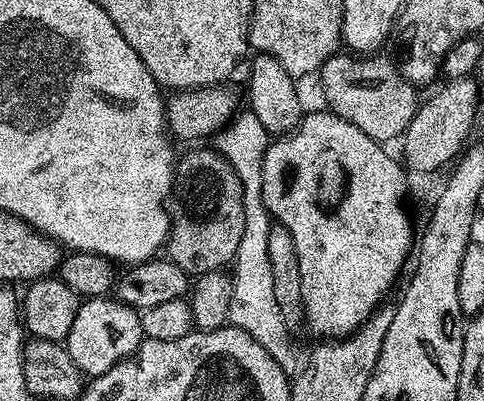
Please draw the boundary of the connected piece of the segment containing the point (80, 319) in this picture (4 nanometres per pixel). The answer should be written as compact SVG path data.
M104 295L86 298L79 303L72 330L68 330L64 343L72 362L76 362L83 374L93 378L112 370L112 366L124 358L133 356L143 339L139 309Z

